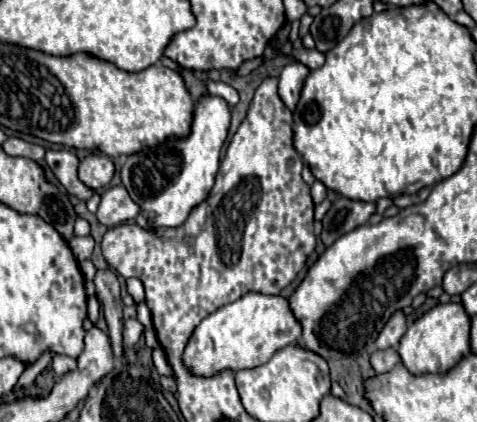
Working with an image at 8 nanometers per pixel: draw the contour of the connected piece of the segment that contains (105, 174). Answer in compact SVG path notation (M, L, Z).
M88 155L80 161L78 167L78 179L90 187L90 189L100 189L110 183L114 177L114 163L106 155Z

